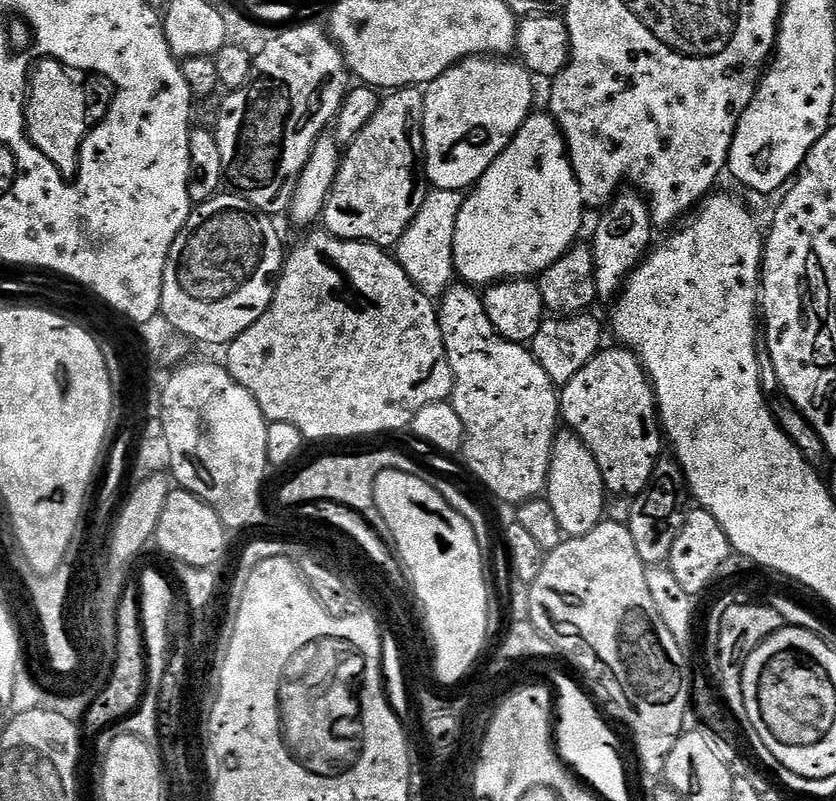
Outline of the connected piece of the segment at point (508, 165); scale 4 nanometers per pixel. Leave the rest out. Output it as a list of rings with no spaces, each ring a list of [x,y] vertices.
[[[533,114],[506,150],[465,195],[454,226],[456,276],[469,286],[536,278],[581,238],[586,205],[568,158],[564,135],[551,115]]]

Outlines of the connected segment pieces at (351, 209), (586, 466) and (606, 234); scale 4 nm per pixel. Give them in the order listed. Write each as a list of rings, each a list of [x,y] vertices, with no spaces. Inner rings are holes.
[[[419,87],[398,88],[389,91],[381,99],[375,114],[366,122],[366,126],[362,126],[362,130],[343,153],[332,193],[324,204],[322,224],[328,235],[336,236],[339,240],[361,240],[367,244],[376,244],[385,250],[397,247],[405,230],[414,222],[421,204],[420,184],[416,181],[416,172],[418,176],[422,168],[418,150],[424,146],[423,127],[424,94]]]
[[[564,430],[552,444],[552,461],[548,471],[548,486],[546,499],[565,537],[590,534],[594,526],[605,519],[604,496],[606,489],[604,479],[598,470],[598,462],[592,457],[592,452],[583,440],[571,430]]]
[[[621,190],[604,205],[599,213],[600,221],[596,224],[596,233],[590,240],[593,254],[593,277],[597,282],[597,294],[601,301],[615,301],[620,295],[624,281],[632,273],[637,264],[648,255],[653,247],[652,232],[654,225],[647,201],[636,190]]]

